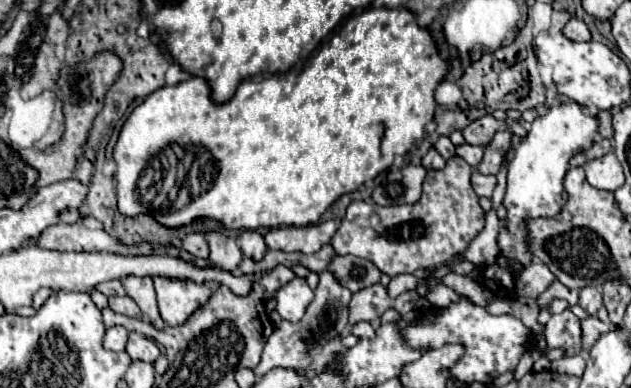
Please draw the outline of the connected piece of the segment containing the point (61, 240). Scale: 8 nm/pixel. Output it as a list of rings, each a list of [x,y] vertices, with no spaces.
[[[57,223],[39,235],[39,247],[55,251],[113,251],[121,255],[151,255],[149,243],[125,247],[103,229],[89,229],[83,223]]]

